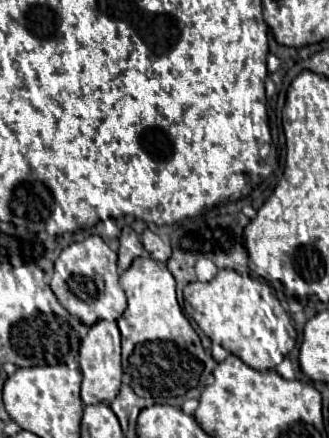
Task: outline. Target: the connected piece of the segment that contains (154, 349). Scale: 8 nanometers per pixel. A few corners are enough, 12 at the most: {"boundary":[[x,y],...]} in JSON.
{"boundary":[[166,264],[119,277],[123,383],[169,399],[199,383],[205,351]]}

